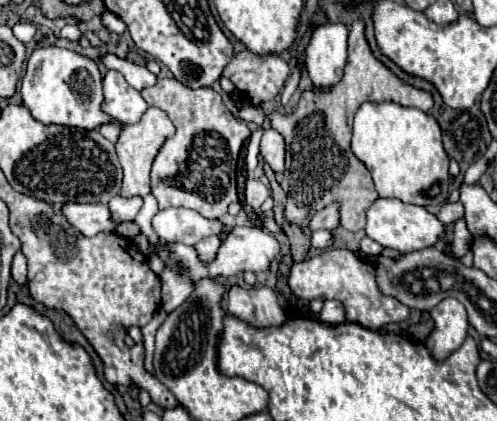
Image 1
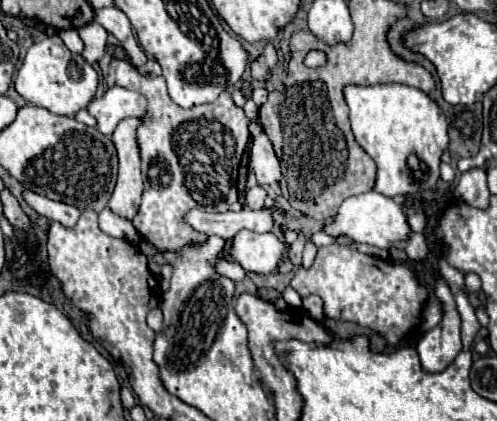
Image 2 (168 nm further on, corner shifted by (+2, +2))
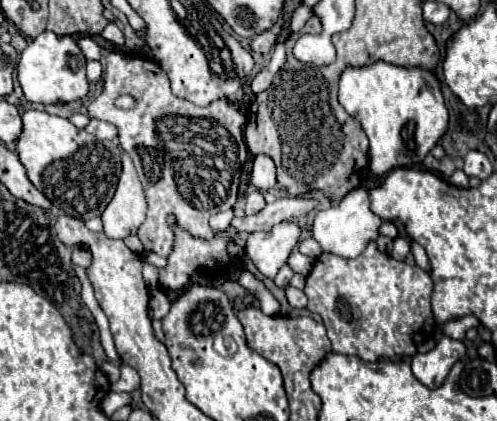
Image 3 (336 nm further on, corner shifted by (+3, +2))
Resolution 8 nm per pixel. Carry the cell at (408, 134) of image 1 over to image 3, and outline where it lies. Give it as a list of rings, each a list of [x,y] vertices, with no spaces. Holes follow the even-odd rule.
[[[374,63],[368,67],[348,67],[340,77],[340,89],[338,89],[340,105],[350,113],[360,127],[364,129],[368,141],[370,141],[370,173],[376,177],[384,177],[388,171],[396,167],[414,167],[424,161],[424,157],[432,151],[432,147],[444,137],[448,127],[448,109],[442,99],[440,83],[432,71],[424,71],[418,67],[406,69],[396,67],[388,63]]]

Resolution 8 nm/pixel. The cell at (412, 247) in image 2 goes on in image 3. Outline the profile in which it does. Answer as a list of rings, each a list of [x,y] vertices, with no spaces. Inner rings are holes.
[[[397,237],[394,239],[394,247],[392,251],[392,257],[396,260],[404,260],[404,258],[410,252],[410,245],[405,237]]]

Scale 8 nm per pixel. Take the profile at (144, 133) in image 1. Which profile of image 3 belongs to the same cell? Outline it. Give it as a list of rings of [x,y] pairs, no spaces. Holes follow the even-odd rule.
[[[122,151],[122,175],[112,201],[102,213],[104,233],[112,239],[124,239],[136,233],[144,219],[146,219],[144,191],[130,155]]]

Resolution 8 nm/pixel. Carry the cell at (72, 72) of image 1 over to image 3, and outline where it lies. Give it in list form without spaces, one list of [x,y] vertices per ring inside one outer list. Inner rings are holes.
[[[40,33],[24,51],[18,63],[18,83],[30,103],[56,105],[74,103],[88,95],[90,83],[86,77],[86,57],[78,49],[74,37],[60,37],[56,33]]]

